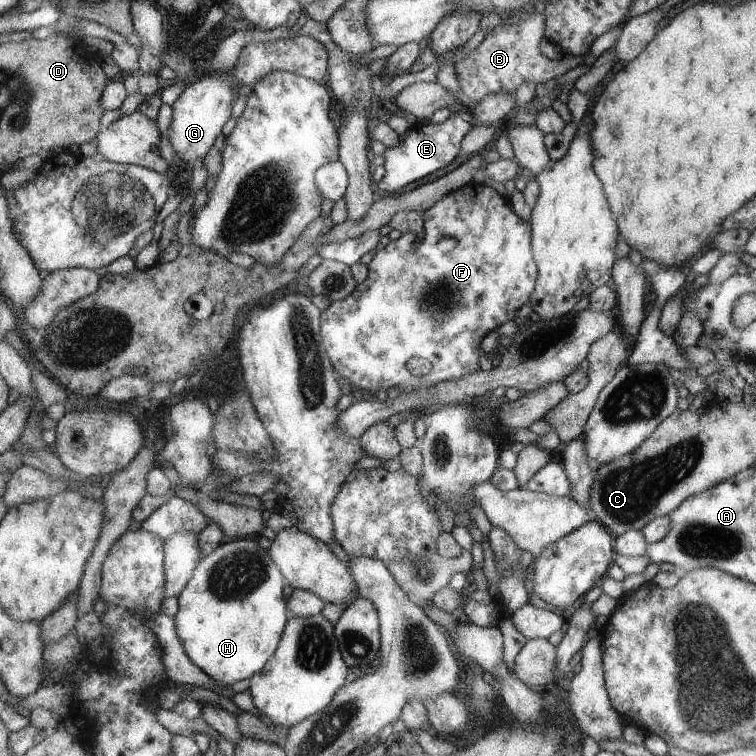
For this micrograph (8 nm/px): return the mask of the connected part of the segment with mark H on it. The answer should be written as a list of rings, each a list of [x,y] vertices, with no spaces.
[[[256,538],[227,539],[198,563],[193,578],[178,597],[179,612],[174,620],[189,658],[212,680],[228,688],[261,672],[279,648],[291,618],[288,600],[283,596],[283,585],[287,583],[268,550],[263,550]]]

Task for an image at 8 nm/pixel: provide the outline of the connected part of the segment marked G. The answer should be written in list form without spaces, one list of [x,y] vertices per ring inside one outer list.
[[[223,74],[209,75],[202,79],[194,79],[171,107],[172,120],[168,126],[168,137],[174,156],[179,156],[187,163],[205,158],[209,150],[215,146],[221,136],[225,124],[233,116],[233,105],[237,100],[237,86],[234,76]]]

